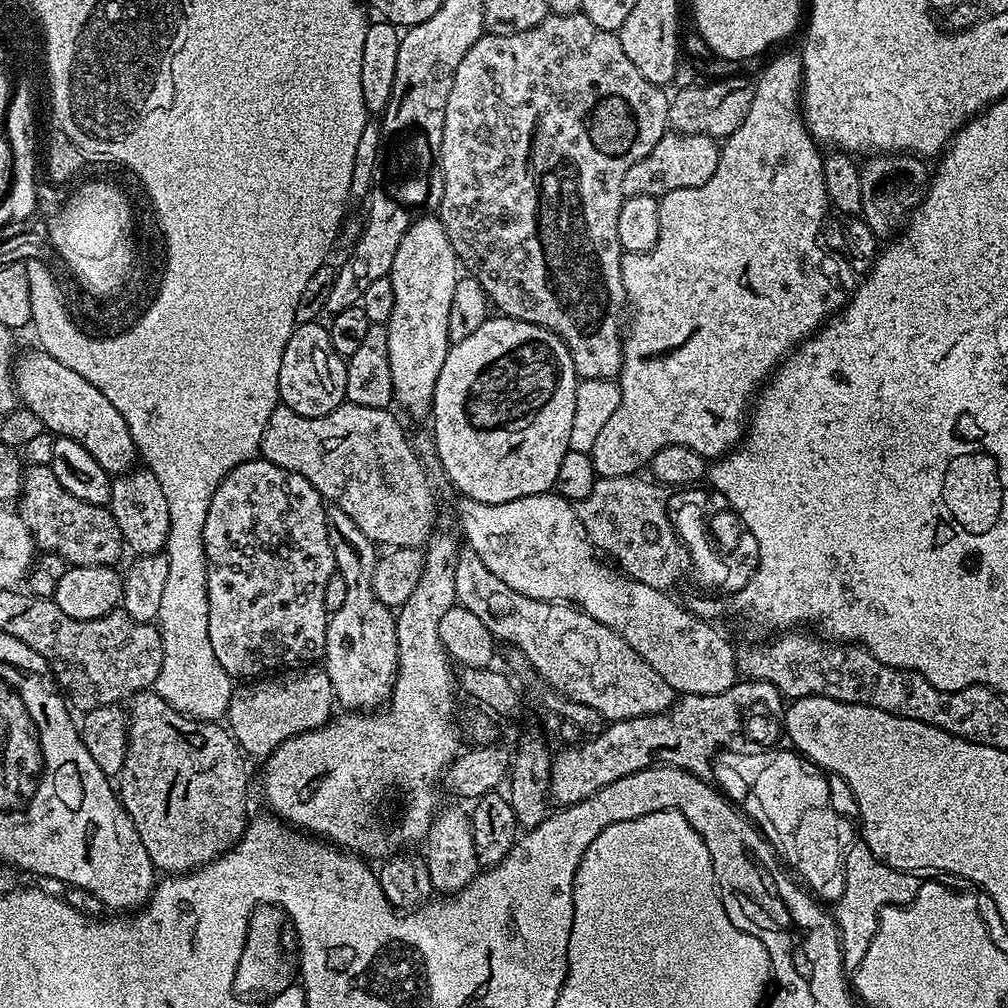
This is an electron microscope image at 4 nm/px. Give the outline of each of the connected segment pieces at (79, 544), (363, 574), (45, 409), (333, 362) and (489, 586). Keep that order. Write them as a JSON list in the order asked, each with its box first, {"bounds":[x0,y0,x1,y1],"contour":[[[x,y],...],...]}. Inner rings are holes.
[{"bounds":[18,464,126,568],"contour":[[[34,464],[25,467],[24,481],[18,497],[18,513],[33,536],[35,547],[41,553],[59,556],[65,565],[81,568],[82,566],[112,566],[117,562],[120,551],[126,545],[120,536],[118,522],[105,505],[82,502],[74,498],[54,478],[51,467],[46,464]]]},{"bounds":[322,506,398,710],"contour":[[[332,506],[327,509],[328,537],[332,553],[336,559],[336,572],[346,582],[345,604],[337,612],[331,613],[326,626],[326,646],[322,657],[324,673],[332,683],[332,695],[337,705],[344,710],[376,710],[387,705],[392,698],[392,687],[398,670],[398,638],[396,637],[396,616],[393,609],[384,605],[375,596],[372,579],[378,559],[377,545],[373,544],[354,521],[342,514],[342,510]]]},{"bounds":[14,351,138,474],"contour":[[[35,351],[24,352],[21,356],[19,353],[14,360],[14,392],[17,397],[20,395],[19,403],[38,414],[47,431],[86,446],[86,450],[90,450],[90,454],[104,472],[119,474],[129,471],[137,463],[138,453],[134,438],[126,426],[126,418],[122,418],[122,414],[118,414],[118,410],[114,410],[114,405],[106,399],[106,394],[102,394],[98,386],[90,386],[90,382],[86,382],[82,374],[74,374],[70,366],[62,366],[62,362],[58,362],[58,358],[54,358],[49,352]]]},{"bounds":[278,323,347,418],"contour":[[[323,323],[297,324],[286,342],[286,350],[282,350],[282,366],[278,370],[280,404],[306,418],[330,414],[330,410],[345,403],[347,369],[345,357],[334,350]]]},{"bounds":[456,546,674,722],"contour":[[[469,546],[461,547],[456,557],[456,604],[470,610],[470,614],[474,614],[478,622],[483,622],[497,641],[509,640],[532,663],[533,670],[549,684],[553,693],[559,693],[565,700],[594,707],[608,722],[666,712],[674,703],[674,691],[670,685],[624,641],[619,632],[600,624],[571,603],[540,601],[516,593],[492,574]]]}]

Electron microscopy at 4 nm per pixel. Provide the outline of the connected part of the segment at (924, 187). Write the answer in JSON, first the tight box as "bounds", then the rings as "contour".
{"bounds":[860,154,930,238],"contour":[[[872,154],[867,157],[860,168],[862,206],[860,216],[865,220],[867,231],[877,238],[892,238],[903,229],[907,219],[914,209],[924,201],[930,187],[930,168],[923,159],[911,154]]]}

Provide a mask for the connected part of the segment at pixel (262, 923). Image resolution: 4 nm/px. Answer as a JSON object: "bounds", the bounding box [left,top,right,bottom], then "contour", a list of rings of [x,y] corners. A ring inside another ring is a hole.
{"bounds":[234,904,294,998],"contour":[[[261,904],[253,910],[246,930],[242,958],[234,974],[234,988],[241,997],[271,998],[294,983],[294,964],[288,961],[284,953],[284,928],[286,932],[286,917],[274,905]]]}

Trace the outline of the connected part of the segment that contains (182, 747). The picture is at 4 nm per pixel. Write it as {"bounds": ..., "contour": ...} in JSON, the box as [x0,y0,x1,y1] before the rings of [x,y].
{"bounds":[118,690,249,874],"contour":[[[155,690],[137,692],[131,697],[126,708],[126,723],[128,725],[128,745],[126,746],[126,762],[122,762],[122,770],[118,777],[118,795],[120,803],[124,805],[126,814],[134,822],[134,830],[138,830],[138,838],[142,838],[142,846],[146,846],[146,854],[150,854],[152,865],[164,874],[183,874],[200,868],[203,864],[209,864],[217,856],[227,852],[240,841],[240,836],[249,819],[248,812],[248,772],[244,769],[246,756],[238,747],[231,731],[223,723],[196,720],[193,716],[186,716],[176,708],[171,708]]]}

